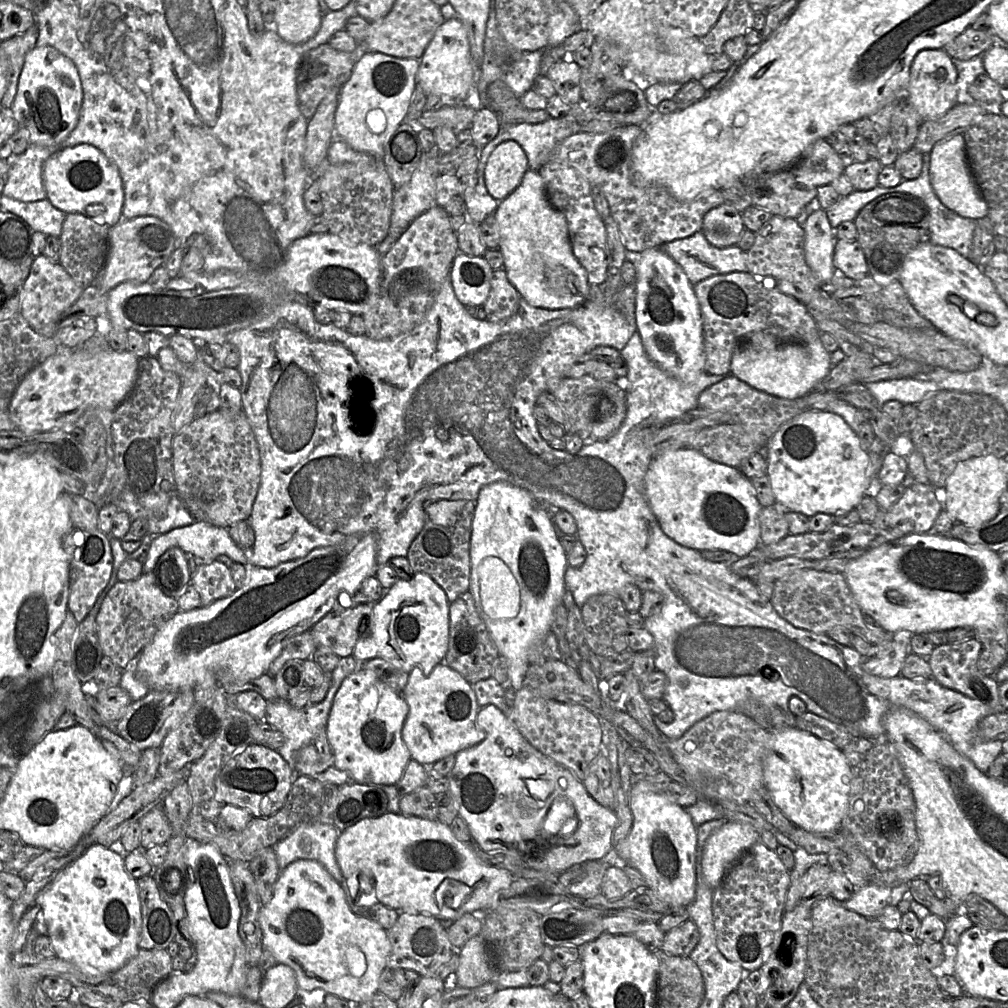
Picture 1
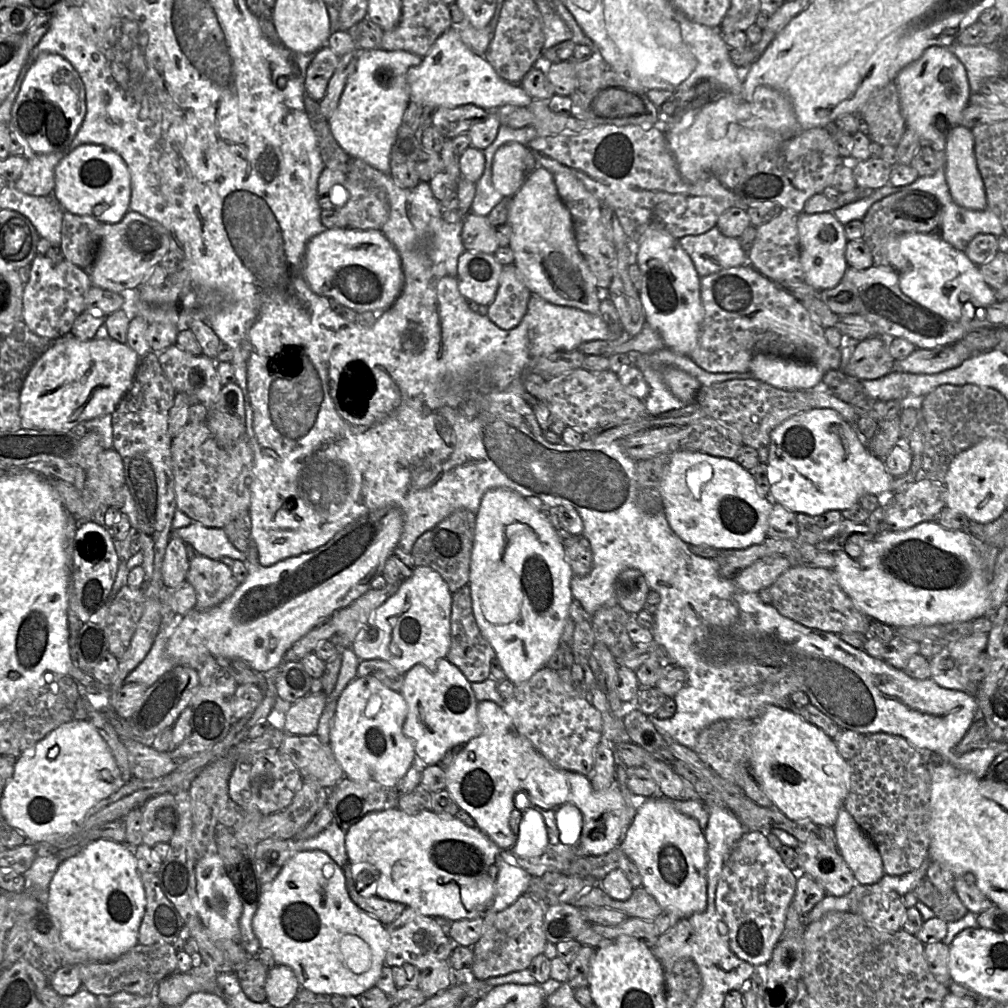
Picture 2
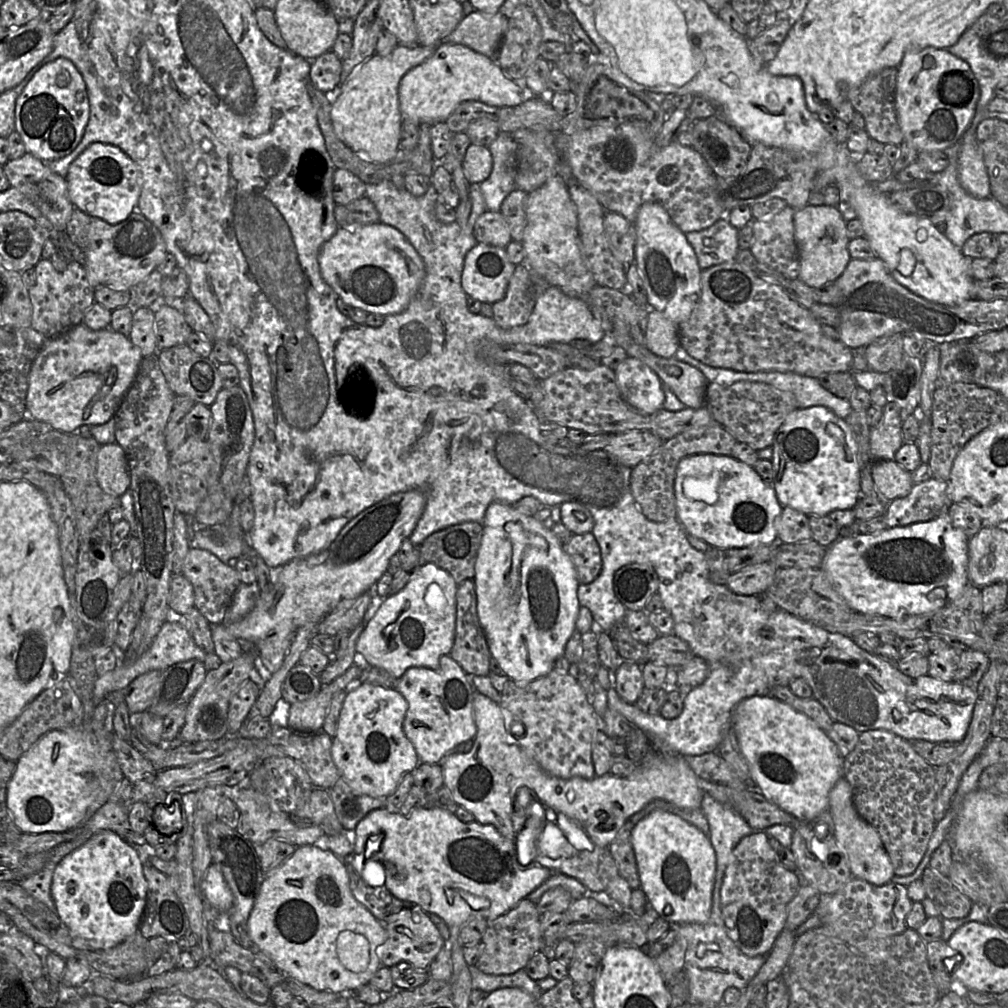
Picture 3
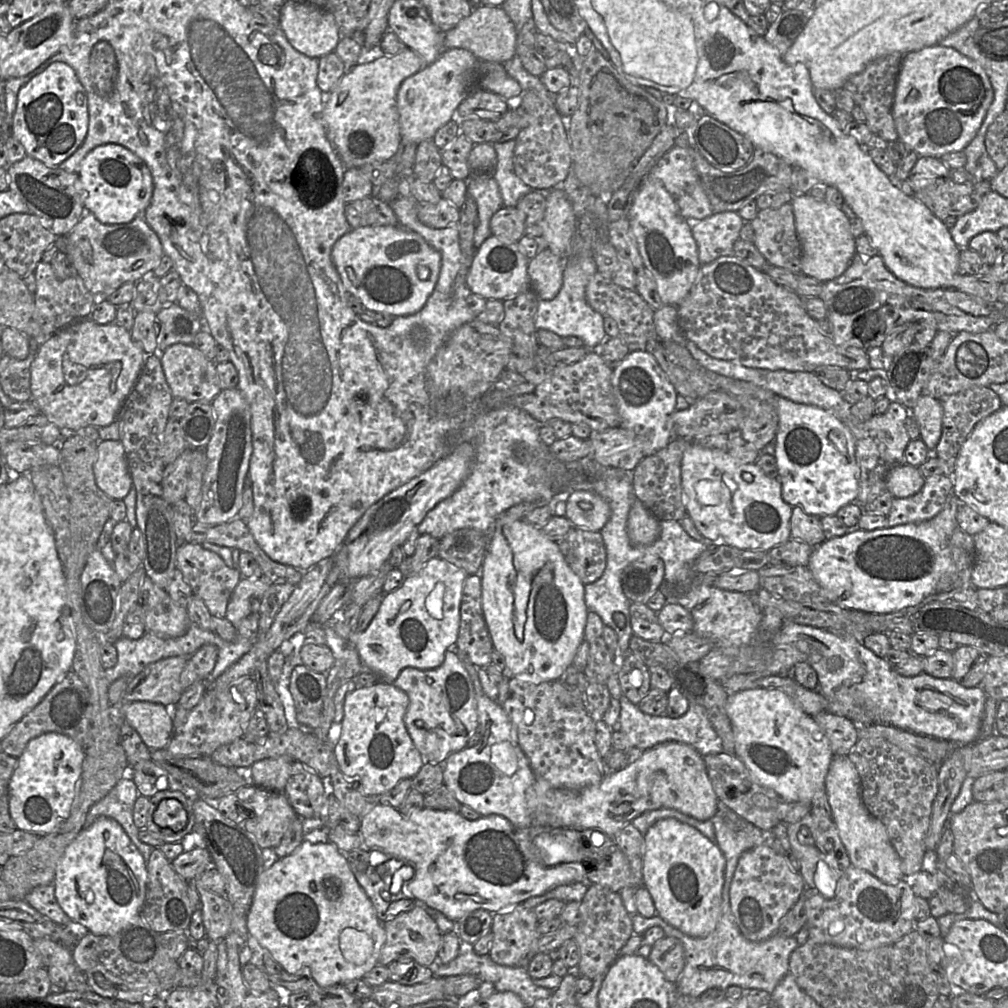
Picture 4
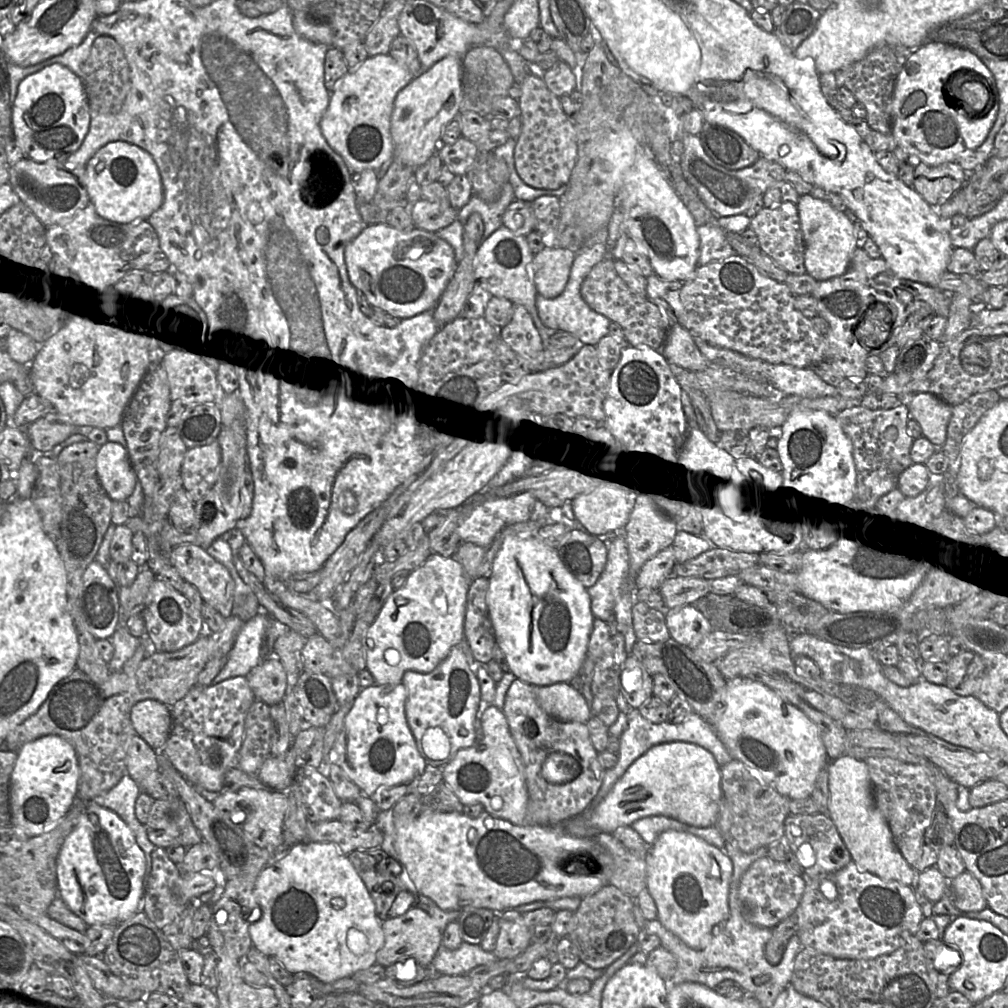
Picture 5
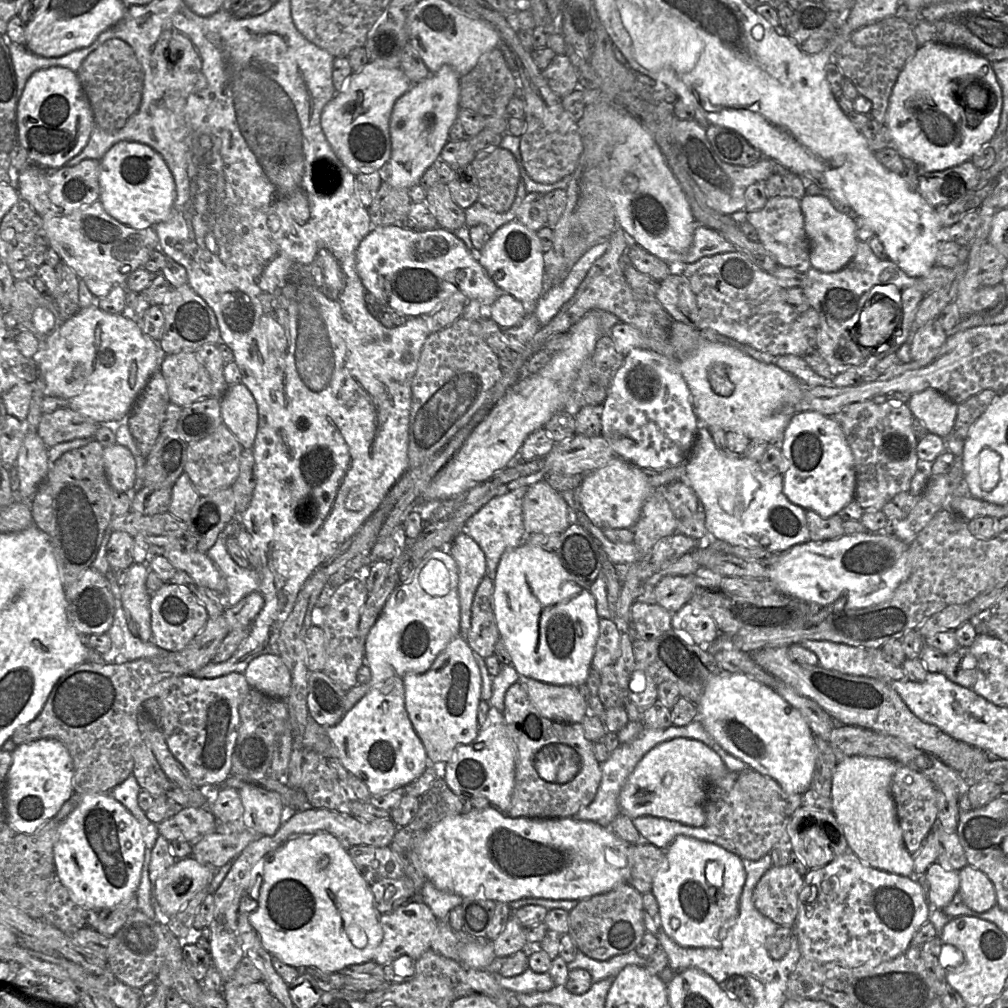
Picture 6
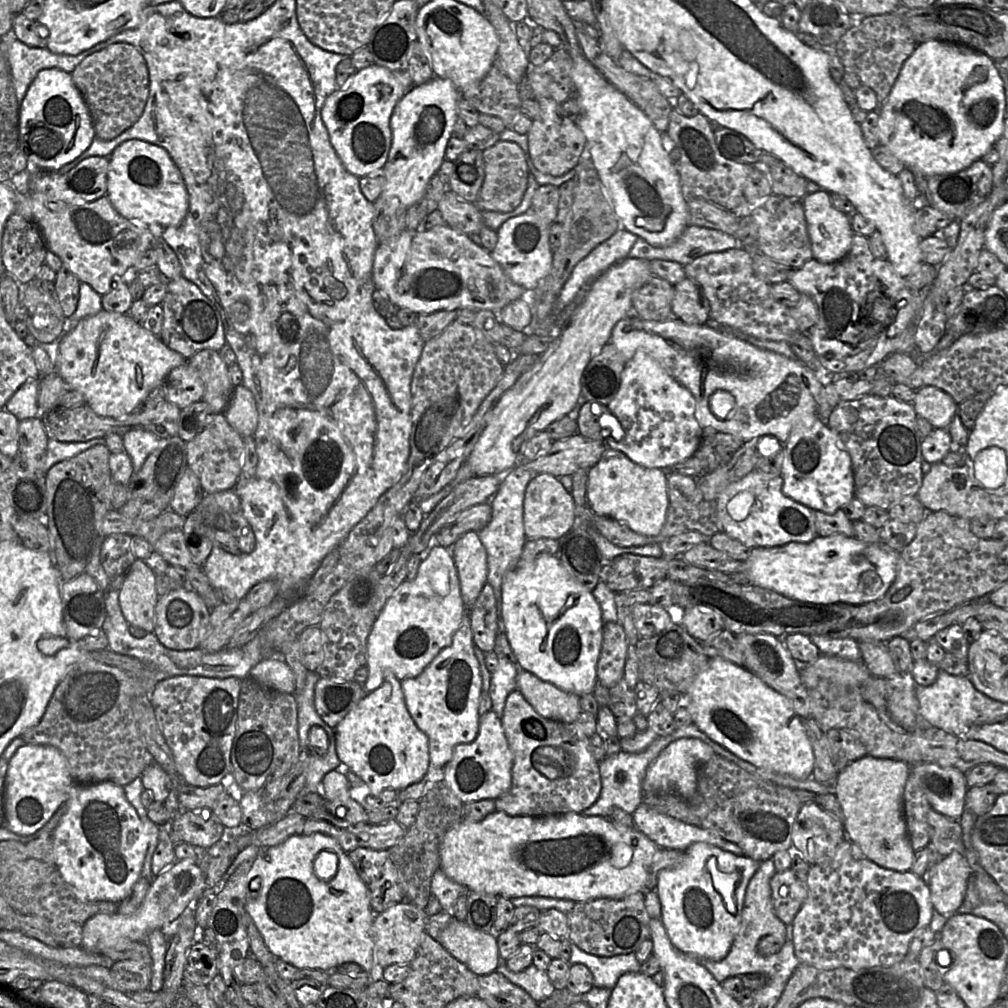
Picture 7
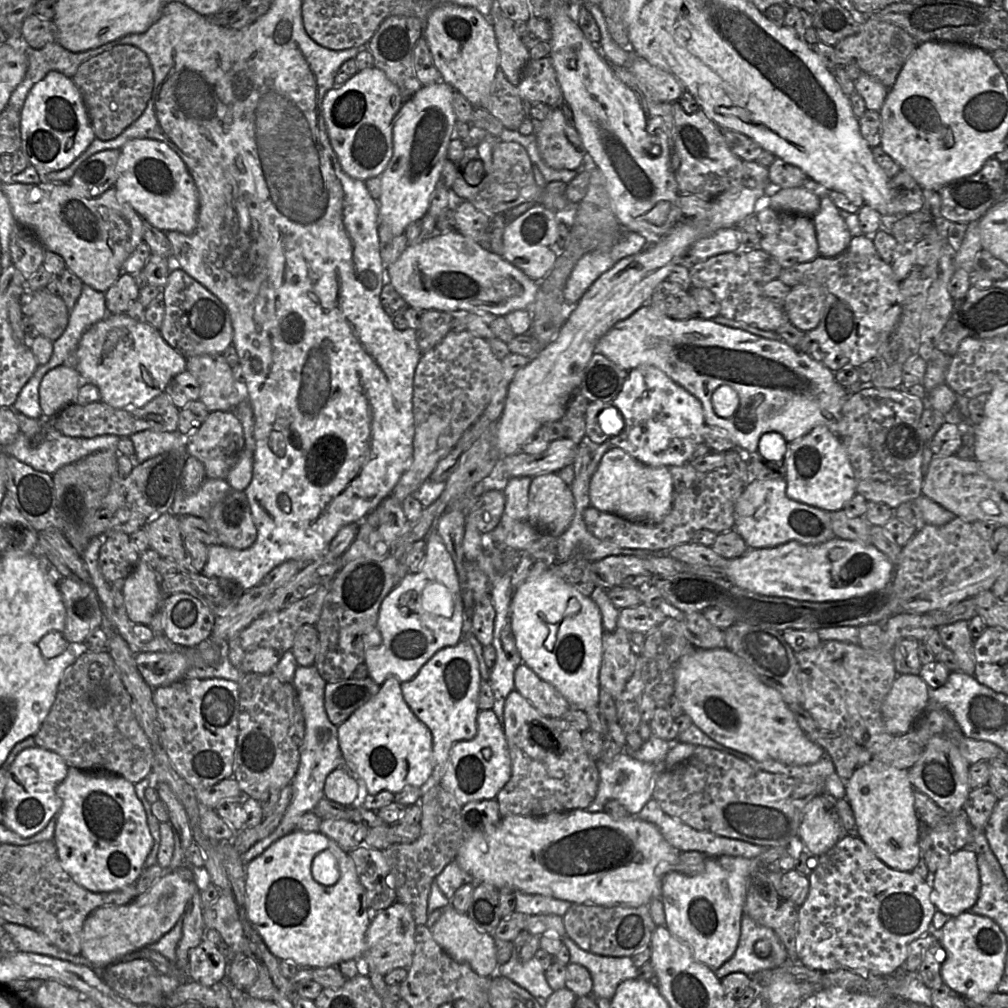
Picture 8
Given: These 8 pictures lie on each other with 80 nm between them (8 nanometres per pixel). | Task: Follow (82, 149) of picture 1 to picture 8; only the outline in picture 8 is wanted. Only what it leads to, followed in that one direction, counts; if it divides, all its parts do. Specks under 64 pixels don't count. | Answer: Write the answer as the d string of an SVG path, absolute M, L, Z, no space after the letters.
M152 139L128 141L120 149L114 188L122 201L129 204L142 219L159 230L165 233L177 231L189 235L196 229L199 210L197 187L183 160L164 142Z

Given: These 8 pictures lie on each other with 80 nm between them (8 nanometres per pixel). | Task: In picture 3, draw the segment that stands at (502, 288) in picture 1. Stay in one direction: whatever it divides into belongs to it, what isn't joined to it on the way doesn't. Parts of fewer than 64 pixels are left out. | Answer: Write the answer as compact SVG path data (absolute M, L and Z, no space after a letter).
M526 264L516 265L504 298L492 304L493 319L504 329L526 324L534 309L537 295L533 273Z

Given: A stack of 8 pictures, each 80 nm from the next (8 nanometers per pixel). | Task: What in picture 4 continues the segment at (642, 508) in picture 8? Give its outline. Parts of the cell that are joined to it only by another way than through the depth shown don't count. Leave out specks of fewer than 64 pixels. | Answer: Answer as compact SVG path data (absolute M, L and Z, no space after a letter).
M590 490L573 491L566 504L566 518L574 527L586 531L601 531L611 515L608 502Z

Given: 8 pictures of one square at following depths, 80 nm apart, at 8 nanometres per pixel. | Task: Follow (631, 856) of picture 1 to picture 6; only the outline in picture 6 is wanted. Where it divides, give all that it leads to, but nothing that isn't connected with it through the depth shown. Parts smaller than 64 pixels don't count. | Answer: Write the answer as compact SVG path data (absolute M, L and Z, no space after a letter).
M684 835L677 836L665 849L666 859L653 879L651 892L659 906L659 928L682 947L719 948L719 931L729 920L736 920L739 902L746 881L742 858L711 842Z

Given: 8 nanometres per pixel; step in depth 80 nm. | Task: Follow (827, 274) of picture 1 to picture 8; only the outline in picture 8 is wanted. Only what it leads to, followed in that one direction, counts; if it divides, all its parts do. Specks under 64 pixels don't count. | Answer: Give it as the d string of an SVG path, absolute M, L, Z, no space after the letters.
M828 195L820 198L819 209L811 220L820 256L835 257L848 248L852 235L840 214L840 210Z

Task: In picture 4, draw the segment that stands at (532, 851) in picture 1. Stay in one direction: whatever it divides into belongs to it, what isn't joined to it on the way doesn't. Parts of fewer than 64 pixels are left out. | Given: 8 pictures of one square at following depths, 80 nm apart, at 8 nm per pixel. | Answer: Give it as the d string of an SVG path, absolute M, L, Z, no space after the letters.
M461 656L461 660L468 671L476 695L480 740L474 746L454 752L447 757L443 763L443 783L462 805L469 806L481 816L500 815L517 828L593 830L610 837L614 837L634 818L650 810L672 808L702 821L711 820L716 814L719 799L708 776L704 757L692 746L681 742L664 742L645 750L636 760L630 760L622 770L608 772L597 785L578 791L550 787L533 773L527 757L518 745L516 728L502 706L483 692L478 677L478 667L472 664L467 656Z

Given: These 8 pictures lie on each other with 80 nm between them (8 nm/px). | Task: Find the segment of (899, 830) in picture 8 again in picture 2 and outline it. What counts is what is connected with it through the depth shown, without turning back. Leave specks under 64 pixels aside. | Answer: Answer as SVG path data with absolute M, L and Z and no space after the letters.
M844 807L840 809L833 827L839 852L856 884L869 885L879 881L885 875L881 856L871 839Z

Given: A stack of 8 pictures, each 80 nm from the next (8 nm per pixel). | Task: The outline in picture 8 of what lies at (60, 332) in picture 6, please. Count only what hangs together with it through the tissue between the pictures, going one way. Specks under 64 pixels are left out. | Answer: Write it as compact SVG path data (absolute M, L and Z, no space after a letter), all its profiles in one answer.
M124 313L107 315L83 333L73 366L84 383L98 388L100 401L116 409L128 409L143 407L163 393L169 381L186 370L186 361L164 341L159 330Z

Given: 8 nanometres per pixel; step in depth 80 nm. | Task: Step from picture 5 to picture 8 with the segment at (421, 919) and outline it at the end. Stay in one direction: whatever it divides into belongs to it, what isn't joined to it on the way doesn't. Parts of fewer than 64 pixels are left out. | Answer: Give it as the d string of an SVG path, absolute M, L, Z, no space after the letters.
M395 902L384 910L373 912L366 931L366 949L360 959L362 967L383 976L395 968L408 969L415 951L416 926L409 907L400 902Z

